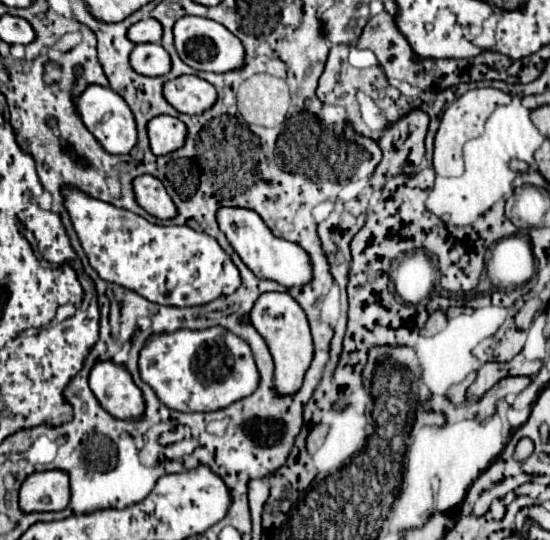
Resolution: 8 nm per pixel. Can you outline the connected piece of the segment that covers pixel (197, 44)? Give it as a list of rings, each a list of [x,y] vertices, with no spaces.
[[[181,17],[175,23],[175,49],[179,57],[193,69],[199,71],[213,71],[213,73],[227,73],[237,71],[245,65],[245,47],[241,39],[237,39],[227,27],[213,19],[205,17]]]

